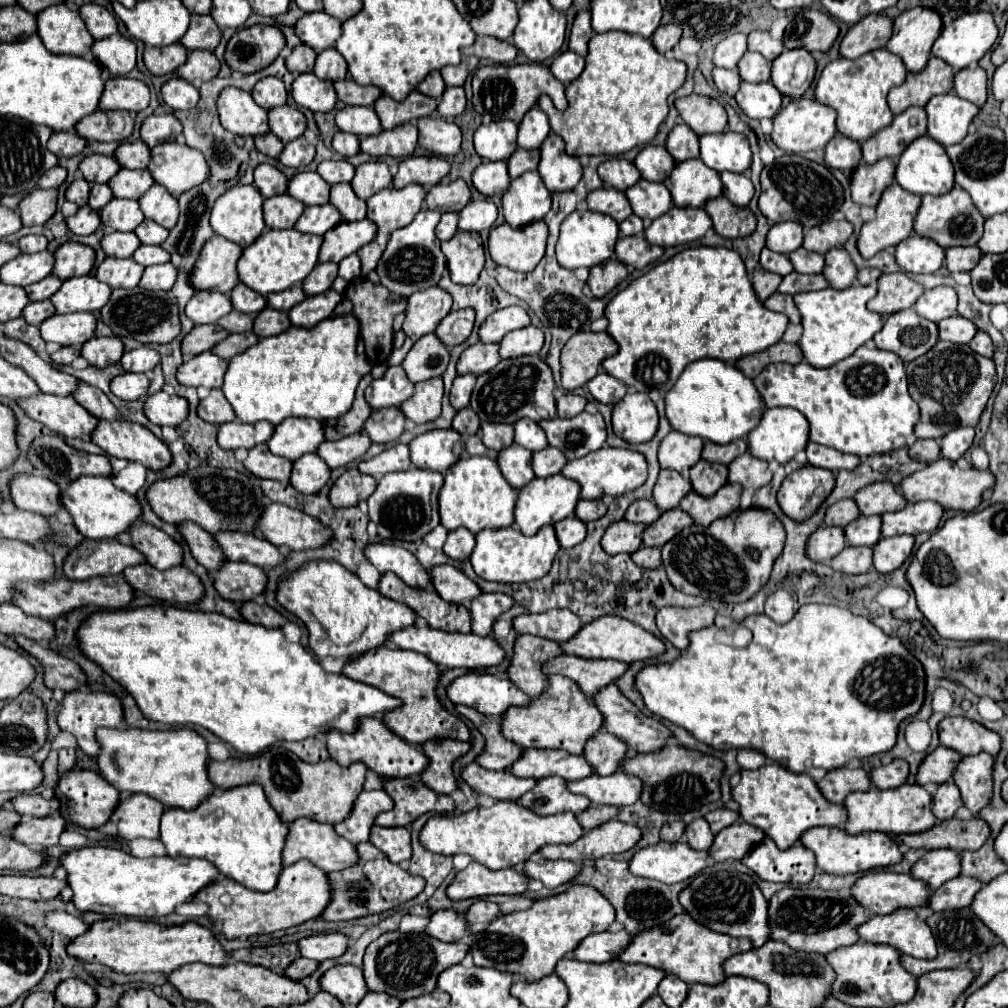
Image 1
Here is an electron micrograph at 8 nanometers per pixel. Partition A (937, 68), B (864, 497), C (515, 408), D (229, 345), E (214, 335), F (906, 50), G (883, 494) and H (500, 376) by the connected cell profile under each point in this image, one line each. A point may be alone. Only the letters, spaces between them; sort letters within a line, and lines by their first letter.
A
B G
C H
D
E
F

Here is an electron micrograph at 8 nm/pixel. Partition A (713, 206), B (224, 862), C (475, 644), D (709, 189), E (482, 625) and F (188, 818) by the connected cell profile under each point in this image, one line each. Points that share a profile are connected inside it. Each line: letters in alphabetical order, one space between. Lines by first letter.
A
B F
C
D
E

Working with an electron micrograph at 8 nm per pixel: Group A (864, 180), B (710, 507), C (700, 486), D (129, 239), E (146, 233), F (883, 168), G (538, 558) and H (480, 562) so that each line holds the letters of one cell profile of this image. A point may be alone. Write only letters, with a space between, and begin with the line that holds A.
A F
B
C
D
E
G H

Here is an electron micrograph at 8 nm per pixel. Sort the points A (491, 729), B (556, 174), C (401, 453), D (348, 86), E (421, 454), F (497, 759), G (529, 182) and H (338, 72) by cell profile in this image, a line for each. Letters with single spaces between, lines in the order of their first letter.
A F
B
C
D
E
G
H

